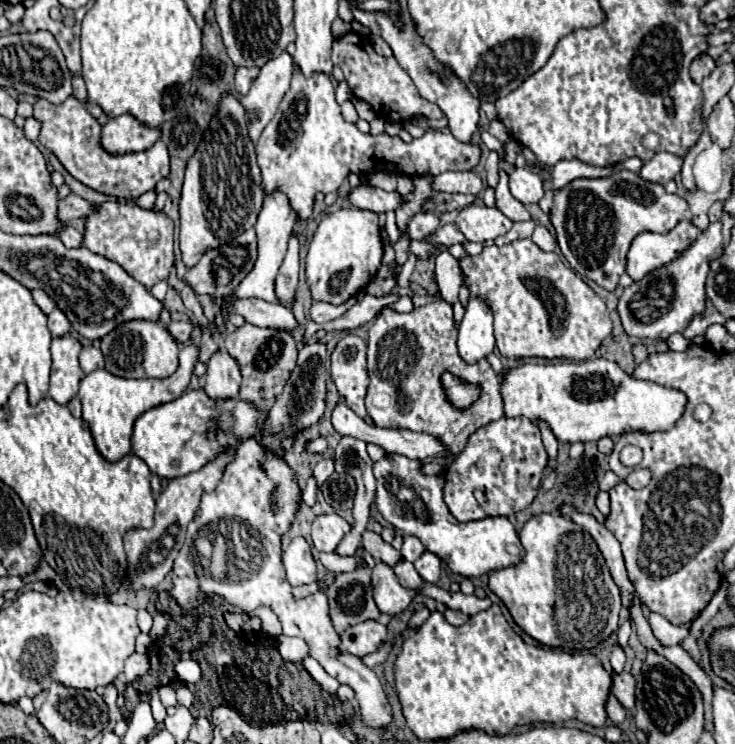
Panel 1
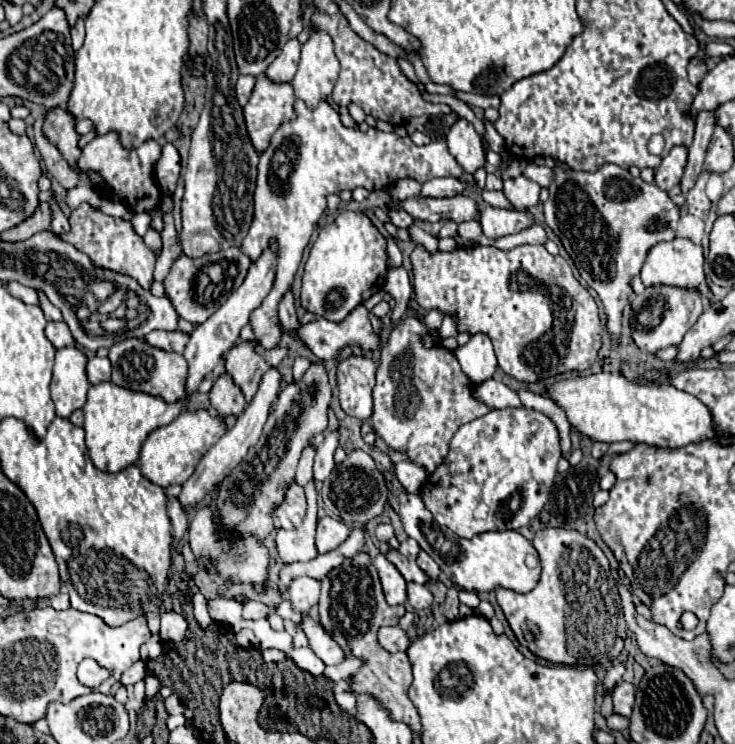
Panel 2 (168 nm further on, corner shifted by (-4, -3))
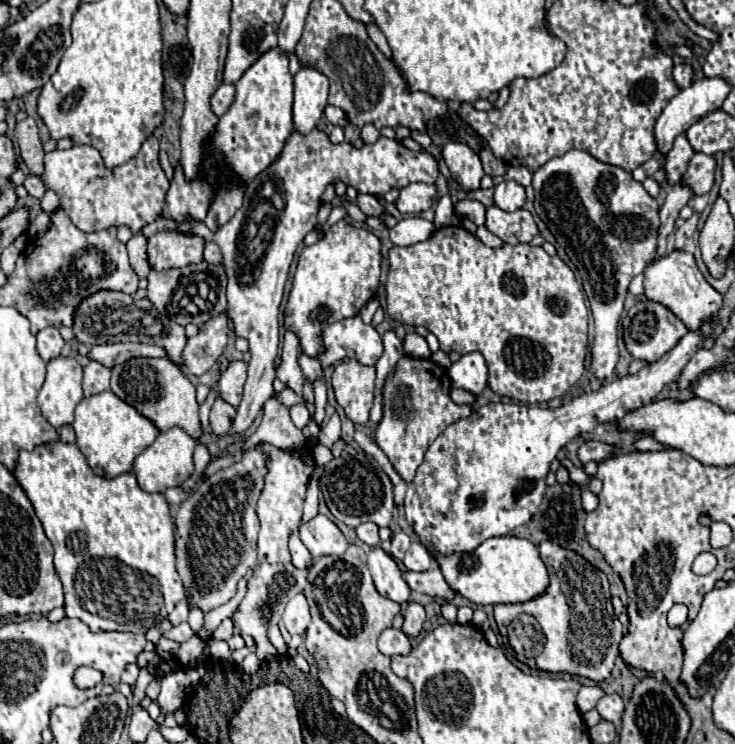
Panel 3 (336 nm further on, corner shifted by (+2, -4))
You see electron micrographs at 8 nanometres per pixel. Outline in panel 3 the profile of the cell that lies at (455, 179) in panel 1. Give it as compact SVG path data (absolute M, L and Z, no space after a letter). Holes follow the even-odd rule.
M410 184L400 190L400 196L396 200L396 206L402 214L416 214L428 210L438 200L438 190L434 184Z

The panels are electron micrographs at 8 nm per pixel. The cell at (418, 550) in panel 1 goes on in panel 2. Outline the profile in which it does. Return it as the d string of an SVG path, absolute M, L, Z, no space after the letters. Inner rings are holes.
M406 539L406 541L402 541L400 543L400 549L398 549L402 555L406 555L406 557L410 557L410 559L416 559L416 555L418 555L418 551L420 551L420 547L418 547L418 543L414 541L414 539Z

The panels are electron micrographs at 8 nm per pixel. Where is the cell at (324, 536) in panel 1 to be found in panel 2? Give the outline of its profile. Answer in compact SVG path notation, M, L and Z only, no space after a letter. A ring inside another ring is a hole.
M322 517L316 527L316 549L318 553L328 553L336 549L340 543L344 543L350 535L350 529L332 517Z

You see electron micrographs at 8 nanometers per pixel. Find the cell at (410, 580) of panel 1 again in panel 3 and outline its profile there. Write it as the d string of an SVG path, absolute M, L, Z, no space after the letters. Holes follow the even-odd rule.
M408 602L404 608L404 626L402 632L408 636L418 636L422 630L422 624L426 620L424 606L418 602Z

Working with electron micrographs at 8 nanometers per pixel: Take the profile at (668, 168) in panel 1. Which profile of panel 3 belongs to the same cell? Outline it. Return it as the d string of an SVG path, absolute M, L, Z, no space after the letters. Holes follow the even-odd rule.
M680 134L676 140L674 140L674 146L672 150L666 154L666 162L664 162L664 176L666 176L666 186L672 186L676 182L680 182L682 174L686 172L686 166L692 158L694 150L692 146L688 144L686 136Z

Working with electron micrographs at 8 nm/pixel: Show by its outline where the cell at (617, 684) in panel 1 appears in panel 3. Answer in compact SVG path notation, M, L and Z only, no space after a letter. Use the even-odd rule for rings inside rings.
M606 694L598 704L596 710L600 712L600 716L608 722L614 722L616 726L620 726L622 720L622 712L624 712L624 700L620 694Z

